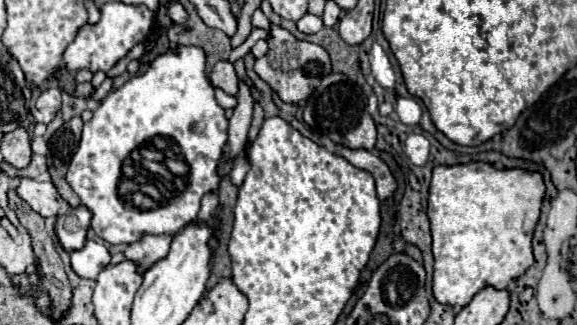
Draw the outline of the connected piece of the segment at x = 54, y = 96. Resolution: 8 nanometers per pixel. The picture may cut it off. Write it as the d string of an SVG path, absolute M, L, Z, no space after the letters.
M48 88L40 94L40 98L34 104L32 116L34 122L42 122L42 124L50 124L56 116L56 112L62 108L62 96L58 88Z

